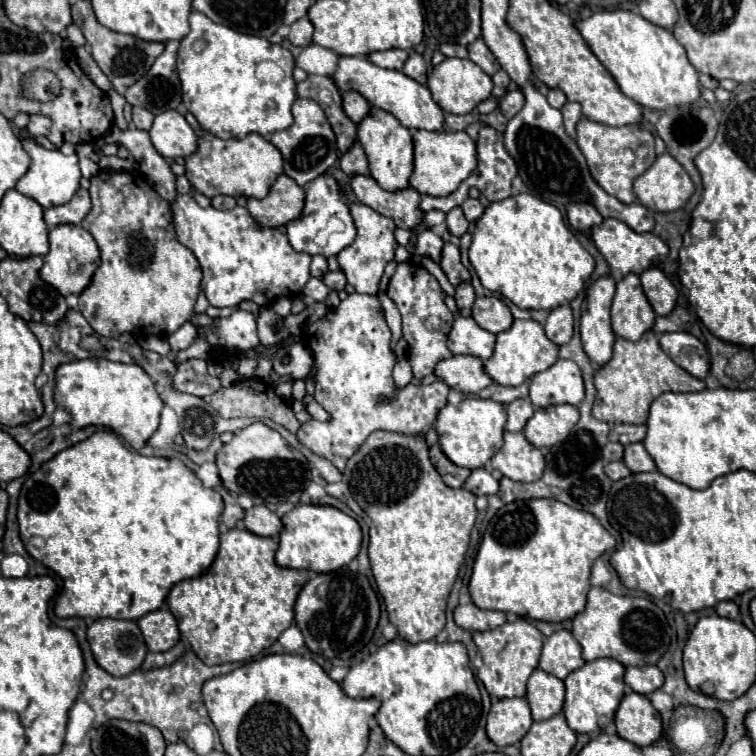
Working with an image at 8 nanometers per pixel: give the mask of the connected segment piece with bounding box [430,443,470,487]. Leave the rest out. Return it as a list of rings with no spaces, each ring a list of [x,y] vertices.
[[[434,443],[434,445],[430,447],[430,459],[432,459],[434,467],[438,469],[438,473],[442,475],[442,479],[444,479],[444,483],[446,483],[448,487],[462,487],[464,481],[466,481],[466,477],[470,475],[470,469],[464,469],[464,467],[454,465],[454,463],[442,453],[442,449],[440,449],[438,443]]]

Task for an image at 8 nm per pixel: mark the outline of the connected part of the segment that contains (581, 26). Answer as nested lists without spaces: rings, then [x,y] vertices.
[[[624,9],[596,11],[586,19],[574,21],[574,27],[580,31],[602,65],[612,73],[622,93],[636,103],[662,111],[668,109],[668,105],[692,105],[700,97],[698,71],[688,65],[684,47],[668,29]]]

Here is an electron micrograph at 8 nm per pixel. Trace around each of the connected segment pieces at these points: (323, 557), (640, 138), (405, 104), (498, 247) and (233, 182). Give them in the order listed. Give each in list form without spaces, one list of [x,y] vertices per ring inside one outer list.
[[[296,505],[292,511],[288,511],[282,517],[282,523],[284,523],[284,529],[280,533],[280,547],[276,551],[276,563],[280,567],[308,569],[314,573],[330,573],[330,571],[336,571],[336,569],[348,565],[360,551],[362,529],[360,529],[358,521],[352,519],[350,515],[342,513],[336,507],[330,507],[330,505]]]
[[[582,117],[576,125],[578,137],[576,143],[580,151],[584,153],[590,173],[596,179],[596,183],[608,193],[620,199],[622,203],[634,203],[636,195],[632,191],[634,179],[644,173],[656,159],[654,153],[654,137],[650,131],[638,127],[638,125],[626,125],[626,127],[608,127],[602,123],[594,123],[586,117]]]
[[[362,55],[360,57],[340,57],[332,79],[340,91],[344,91],[344,93],[358,91],[360,95],[364,95],[370,101],[370,105],[392,113],[408,129],[442,131],[442,127],[444,127],[444,111],[436,105],[428,87],[406,77],[402,71],[382,69],[382,67],[374,65],[372,61],[368,61],[368,57],[362,57]]]
[[[530,193],[490,203],[476,221],[470,263],[482,285],[510,299],[520,309],[554,309],[570,303],[590,279],[596,261],[566,227],[562,213]]]
[[[206,133],[198,139],[198,151],[186,157],[186,177],[194,189],[206,197],[230,195],[230,197],[256,197],[262,199],[276,177],[282,173],[282,155],[280,151],[264,139],[260,133],[248,133],[244,139],[218,139],[212,133]]]

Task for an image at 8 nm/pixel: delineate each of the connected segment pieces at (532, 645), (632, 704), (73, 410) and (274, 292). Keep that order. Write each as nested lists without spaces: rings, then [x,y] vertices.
[[[522,619],[522,625],[510,625],[508,631],[506,627],[496,627],[490,631],[474,633],[474,643],[482,655],[484,665],[478,669],[478,679],[484,683],[486,691],[498,699],[506,697],[524,697],[526,695],[526,683],[532,671],[538,667],[544,635],[526,619]]]
[[[628,693],[616,711],[618,735],[638,747],[656,743],[662,735],[662,719],[650,699],[640,693]]]
[[[100,357],[60,365],[56,369],[54,401],[70,413],[72,429],[88,425],[108,427],[136,451],[140,451],[158,429],[164,407],[152,379],[140,365],[124,365]]]
[[[178,195],[172,203],[176,235],[182,245],[186,245],[198,259],[202,267],[202,291],[206,293],[210,305],[214,307],[236,307],[242,301],[254,301],[258,305],[270,305],[276,297],[296,297],[302,293],[306,281],[310,279],[310,261],[308,253],[296,253],[286,235],[278,229],[262,229],[254,223],[246,207],[234,207],[220,211],[214,207],[202,209],[190,195]]]

